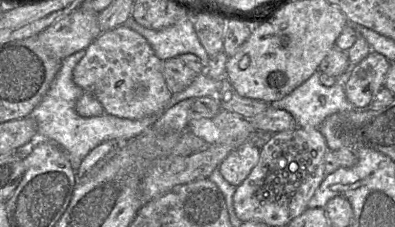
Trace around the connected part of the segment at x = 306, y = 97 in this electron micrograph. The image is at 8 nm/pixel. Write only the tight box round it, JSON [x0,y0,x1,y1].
[268,69,357,129]

